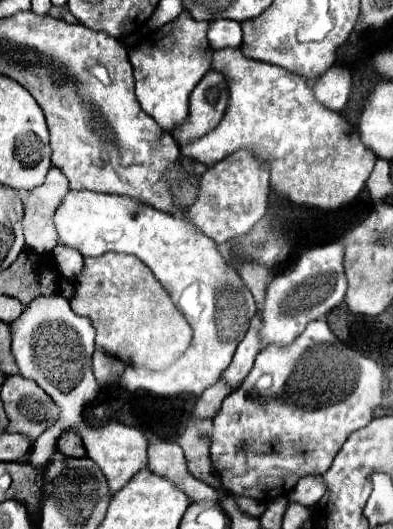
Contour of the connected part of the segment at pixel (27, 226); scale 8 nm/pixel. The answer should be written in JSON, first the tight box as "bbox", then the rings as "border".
{"bbox":[23,166,69,252],"border":[[[51,166],[45,182],[25,196],[23,232],[27,246],[35,252],[51,252],[57,246],[53,214],[69,190],[69,180],[57,166]]]}

